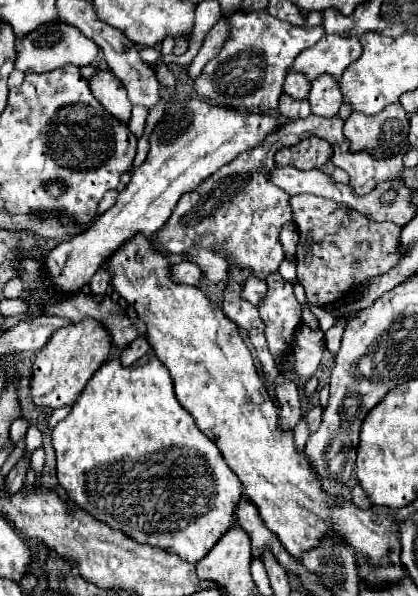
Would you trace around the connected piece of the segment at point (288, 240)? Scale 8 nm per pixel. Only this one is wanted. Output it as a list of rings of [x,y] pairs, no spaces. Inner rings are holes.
[[[288,224],[284,226],[284,230],[280,232],[280,242],[284,246],[284,252],[286,252],[286,258],[294,260],[294,252],[296,252],[296,246],[298,246],[298,230],[296,230],[296,224]]]

